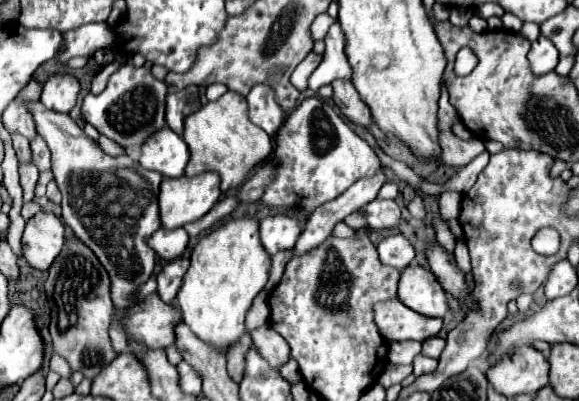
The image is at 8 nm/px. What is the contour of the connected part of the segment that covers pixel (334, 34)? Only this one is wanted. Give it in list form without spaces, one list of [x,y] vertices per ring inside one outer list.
[[[340,25],[330,27],[324,43],[326,43],[326,51],[322,55],[322,63],[308,79],[308,89],[312,89],[314,93],[322,85],[330,85],[334,79],[350,79],[352,75],[350,63],[344,53],[344,35]]]

